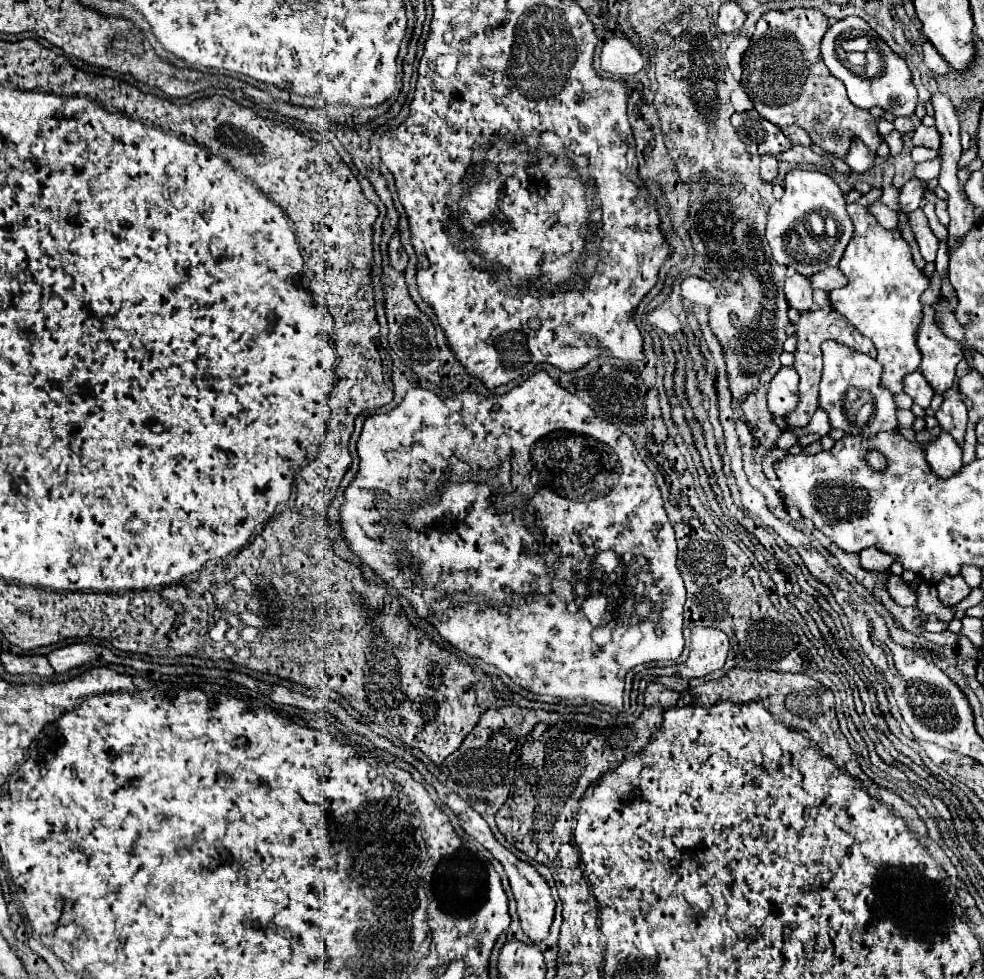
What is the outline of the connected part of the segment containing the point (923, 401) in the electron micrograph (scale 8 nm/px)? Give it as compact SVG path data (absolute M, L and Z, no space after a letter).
M916 371L904 379L904 389L916 405L920 405L924 409L930 407L930 401L934 397L934 389L930 387L930 383L924 379L924 375L920 371Z

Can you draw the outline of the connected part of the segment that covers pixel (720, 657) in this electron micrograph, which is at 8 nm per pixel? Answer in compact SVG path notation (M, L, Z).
M692 627L692 645L690 655L684 663L678 665L680 677L694 679L706 677L712 671L724 667L730 643L726 633L708 627Z

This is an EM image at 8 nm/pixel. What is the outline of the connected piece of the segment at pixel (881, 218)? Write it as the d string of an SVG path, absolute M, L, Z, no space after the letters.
M874 201L872 207L868 207L868 211L876 217L876 221L884 227L884 229L900 229L900 221L898 221L898 213L888 209L882 201Z

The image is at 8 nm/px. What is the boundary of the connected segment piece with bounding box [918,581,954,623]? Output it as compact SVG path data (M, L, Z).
M924 581L918 585L918 609L926 615L934 615L940 621L950 623L954 619L954 609L946 607L940 599L938 599L938 591L932 583Z

